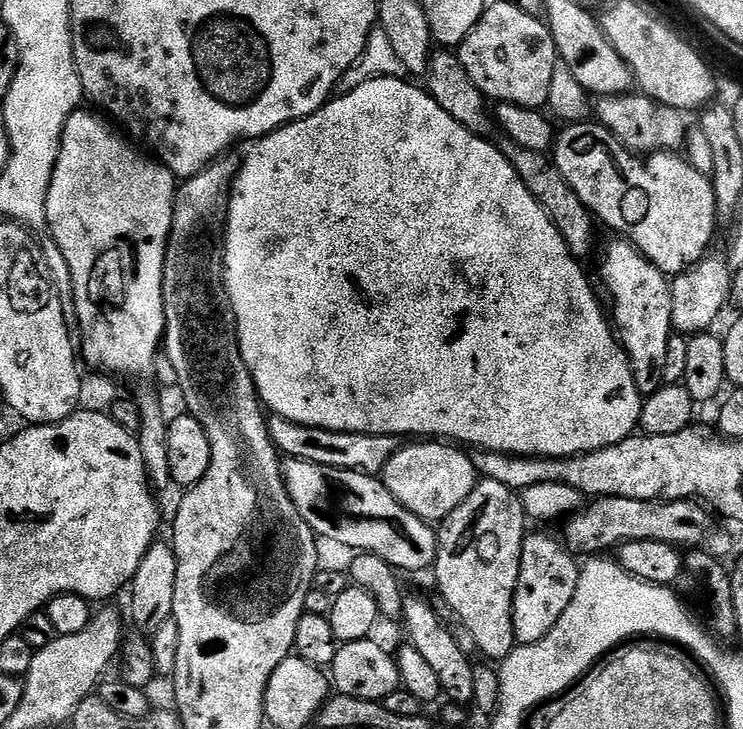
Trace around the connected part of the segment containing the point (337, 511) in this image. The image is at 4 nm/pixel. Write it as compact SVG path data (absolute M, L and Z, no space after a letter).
M285 459L282 464L284 481L290 498L302 514L304 521L312 527L317 537L334 538L356 549L357 553L377 556L388 563L391 568L404 572L420 572L423 568L431 569L436 562L437 529L431 523L418 518L390 490L386 490L383 479L367 476L354 470L338 470L334 466L322 466L309 460Z

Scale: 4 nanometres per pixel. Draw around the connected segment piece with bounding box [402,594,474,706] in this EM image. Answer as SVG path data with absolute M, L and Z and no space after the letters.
M405 595L402 606L402 623L408 631L408 640L412 643L415 655L434 670L442 693L451 703L461 706L471 705L474 698L474 664L473 661L457 647L448 625L440 620L432 608L432 600L423 600L420 596Z

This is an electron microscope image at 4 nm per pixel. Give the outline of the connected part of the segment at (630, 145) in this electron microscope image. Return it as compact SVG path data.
M636 94L601 96L595 103L595 119L609 128L617 140L633 154L676 152L685 147L690 124L684 121L687 120L685 113L676 108L668 108L665 104L651 100L649 96Z

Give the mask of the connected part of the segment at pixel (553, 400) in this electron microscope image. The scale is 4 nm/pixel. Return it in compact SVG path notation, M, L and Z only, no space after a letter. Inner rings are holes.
M377 76L375 80L367 80L357 88L329 99L324 107L319 108L313 116L296 120L293 124L284 124L275 128L268 136L261 136L251 145L252 148L243 157L240 172L232 181L228 198L228 223L224 234L224 289L228 292L228 303L232 305L232 314L236 321L236 337L240 343L242 362L252 375L256 393L260 395L261 405L269 413L286 418L290 422L298 422L311 428L325 428L335 432L365 432L366 434L386 434L401 438L439 438L444 442L455 442L460 446L469 446L485 452L501 452L507 456L549 456L551 460L565 460L568 456L585 456L587 452L602 450L606 446L614 446L627 436L637 431L640 422L640 411L643 399L634 382L632 367L628 356L617 337L609 317L600 309L596 301L596 292L584 273L579 259L572 255L566 246L562 234L556 229L556 223L546 214L546 210L530 194L526 182L518 178L514 166L499 147L491 144L491 139L478 136L471 132L465 124L454 122L438 102L429 96L423 87L415 88L407 79L394 76Z

